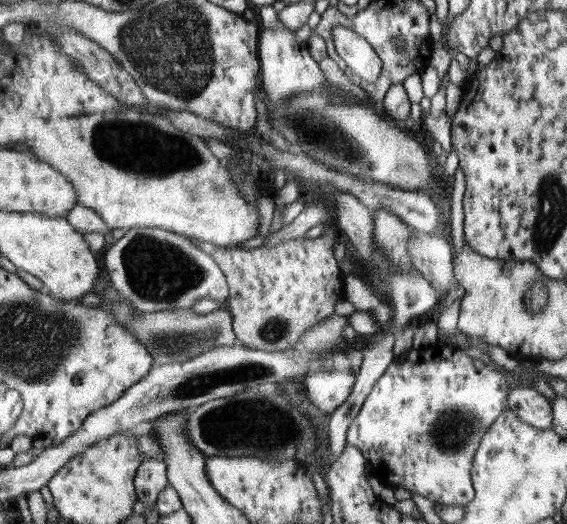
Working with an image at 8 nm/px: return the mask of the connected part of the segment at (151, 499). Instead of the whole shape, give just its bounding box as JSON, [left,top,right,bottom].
[135,458,168,505]

